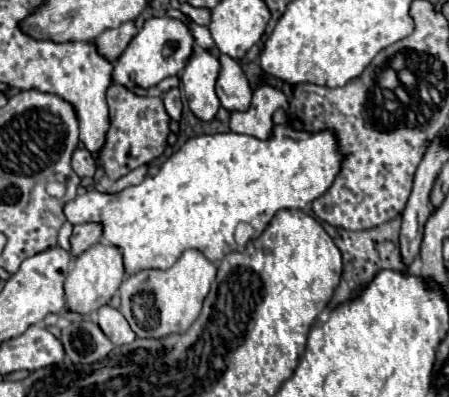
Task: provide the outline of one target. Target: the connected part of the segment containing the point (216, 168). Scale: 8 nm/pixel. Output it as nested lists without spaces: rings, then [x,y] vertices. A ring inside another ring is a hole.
[[[275,124],[273,126],[273,136],[267,138],[267,140],[259,140],[255,136],[247,136],[247,134],[237,134],[237,132],[221,132],[221,134],[203,134],[203,136],[195,136],[195,138],[189,138],[171,158],[165,160],[165,164],[161,166],[161,170],[155,174],[155,176],[147,176],[139,186],[131,186],[131,188],[125,188],[123,192],[119,192],[117,196],[109,196],[109,194],[101,194],[97,190],[91,190],[91,192],[85,192],[83,196],[77,196],[73,198],[71,202],[67,202],[63,206],[63,214],[65,218],[71,222],[71,224],[83,224],[83,222],[101,222],[105,228],[103,228],[103,234],[105,238],[109,240],[109,244],[121,248],[123,252],[123,262],[125,262],[125,268],[127,272],[137,272],[137,270],[145,270],[145,268],[169,268],[177,262],[177,258],[187,250],[187,248],[197,248],[201,250],[211,262],[219,264],[223,260],[223,256],[227,256],[229,252],[235,252],[235,250],[241,250],[241,246],[235,242],[235,228],[239,222],[249,222],[253,228],[255,228],[255,236],[259,236],[267,224],[271,222],[271,218],[283,210],[283,208],[305,208],[309,202],[317,200],[319,196],[323,196],[335,182],[339,170],[341,170],[341,164],[343,164],[343,154],[339,154],[339,140],[335,138],[335,130],[319,130],[315,134],[311,132],[305,132],[305,130],[293,130],[291,126],[287,124]]]

